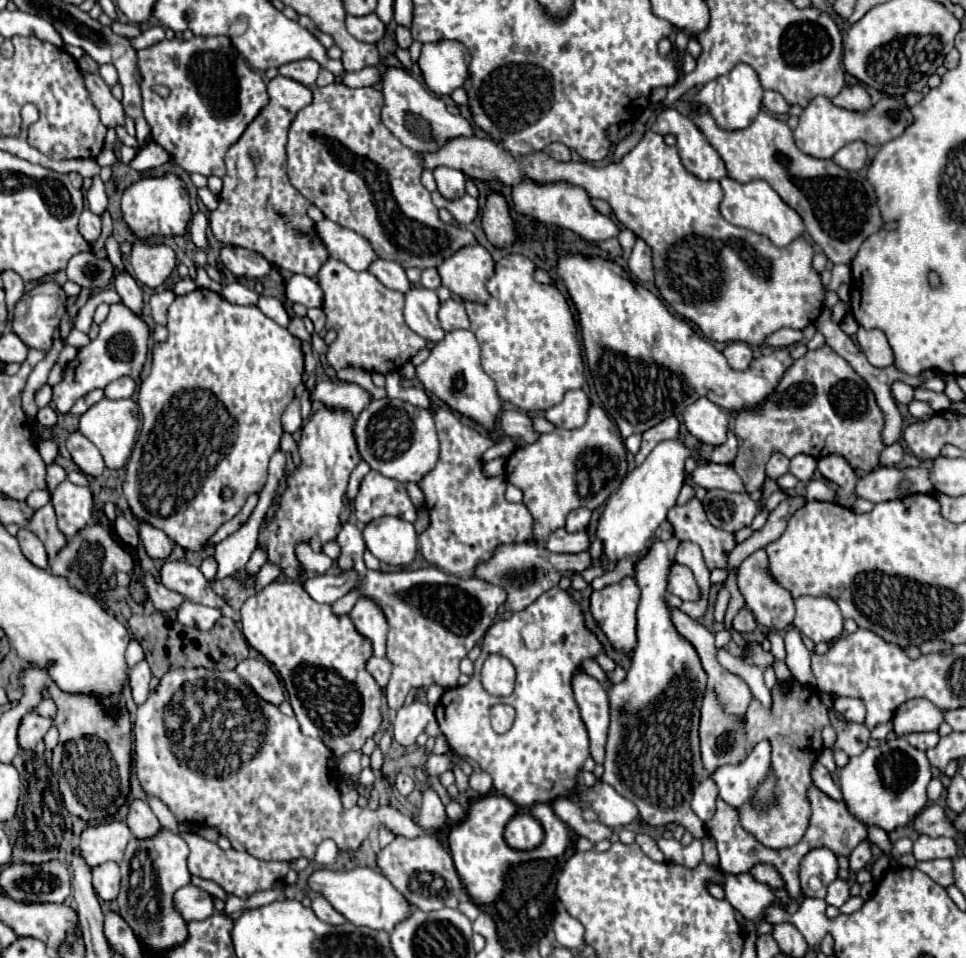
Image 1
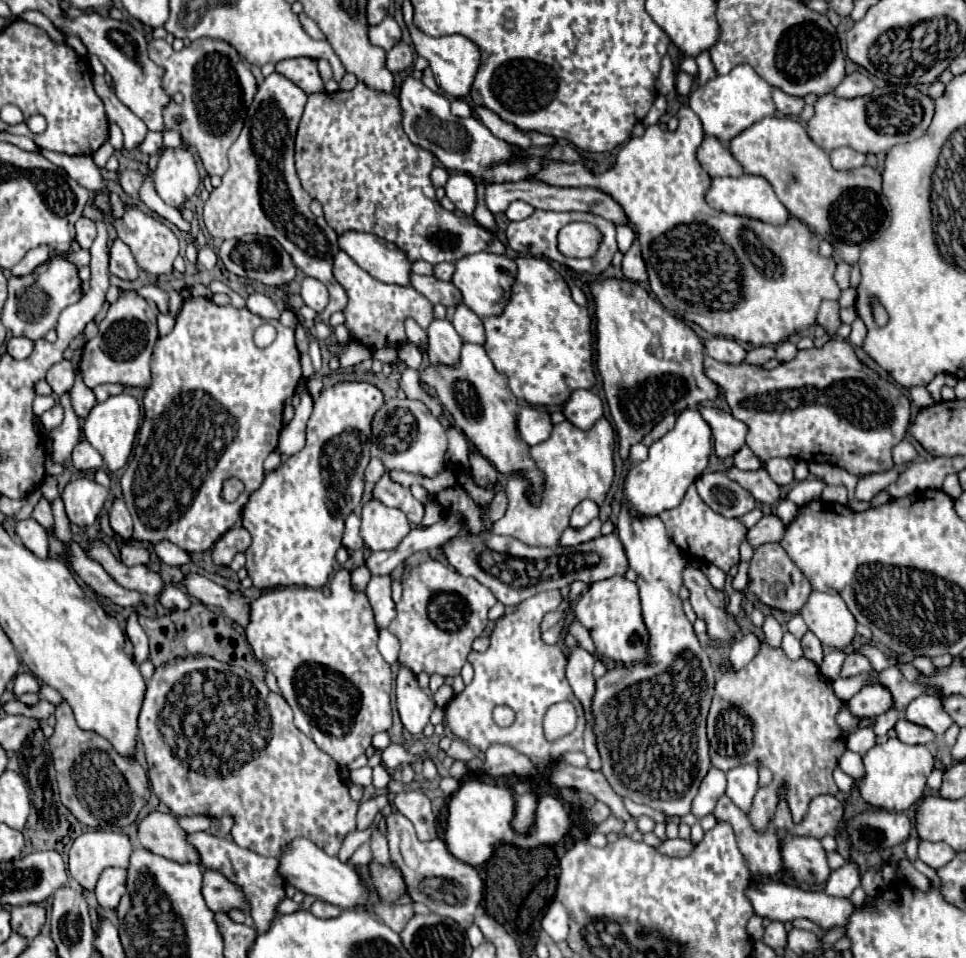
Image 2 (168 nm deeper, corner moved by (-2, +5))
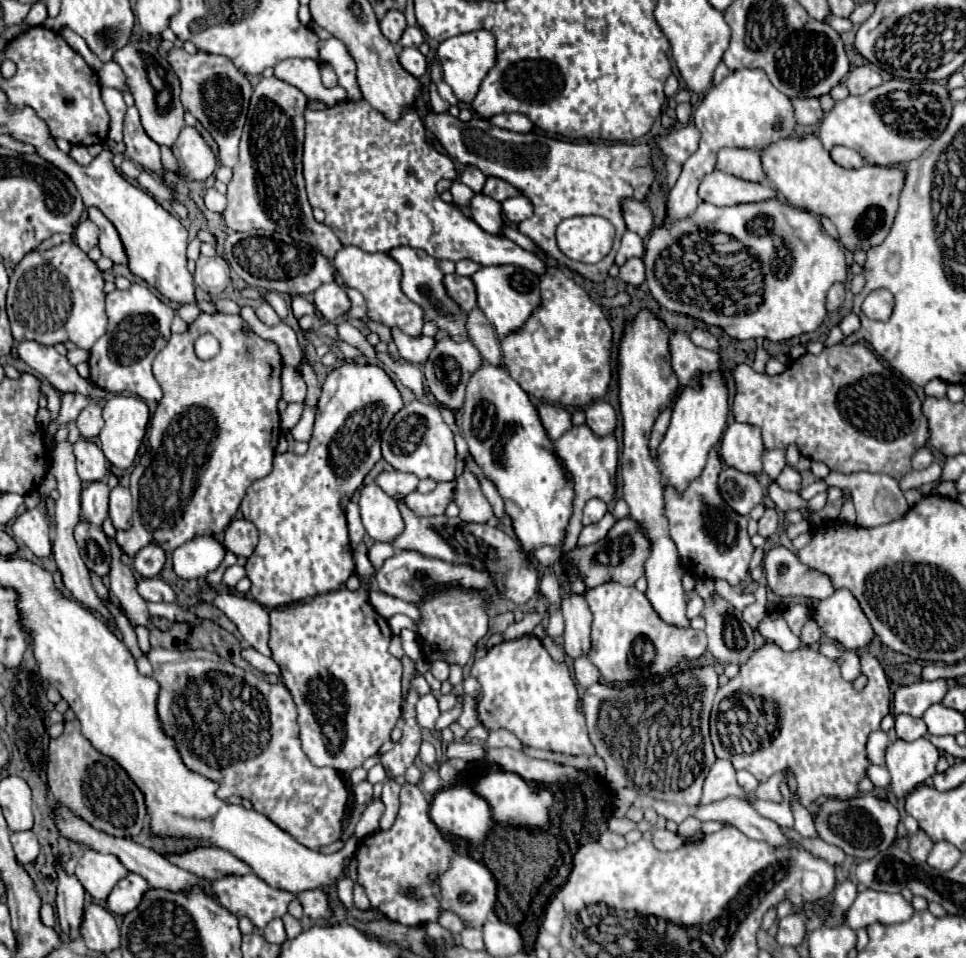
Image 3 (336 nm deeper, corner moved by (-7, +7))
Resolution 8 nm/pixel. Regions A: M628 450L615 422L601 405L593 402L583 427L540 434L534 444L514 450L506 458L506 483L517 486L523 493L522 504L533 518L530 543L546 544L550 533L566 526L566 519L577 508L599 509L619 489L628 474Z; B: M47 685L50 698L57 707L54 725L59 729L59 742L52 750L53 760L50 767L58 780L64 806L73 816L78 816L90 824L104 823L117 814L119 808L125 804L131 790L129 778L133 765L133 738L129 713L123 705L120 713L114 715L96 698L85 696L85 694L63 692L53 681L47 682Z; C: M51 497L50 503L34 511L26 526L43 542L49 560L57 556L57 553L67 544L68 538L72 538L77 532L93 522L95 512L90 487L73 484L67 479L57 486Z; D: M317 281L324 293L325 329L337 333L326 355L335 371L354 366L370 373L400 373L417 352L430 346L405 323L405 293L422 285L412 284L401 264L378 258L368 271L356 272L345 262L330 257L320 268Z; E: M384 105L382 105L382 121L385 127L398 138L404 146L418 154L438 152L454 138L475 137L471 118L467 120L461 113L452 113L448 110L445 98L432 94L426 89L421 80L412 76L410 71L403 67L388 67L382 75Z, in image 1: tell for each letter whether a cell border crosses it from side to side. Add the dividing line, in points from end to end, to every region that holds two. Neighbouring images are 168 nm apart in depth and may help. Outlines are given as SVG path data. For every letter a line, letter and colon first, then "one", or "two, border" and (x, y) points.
A: one
B: one
C: two, border (51, 502), (57, 526), (68, 537)
D: two, border (368, 271), (385, 286), (404, 293)
E: one

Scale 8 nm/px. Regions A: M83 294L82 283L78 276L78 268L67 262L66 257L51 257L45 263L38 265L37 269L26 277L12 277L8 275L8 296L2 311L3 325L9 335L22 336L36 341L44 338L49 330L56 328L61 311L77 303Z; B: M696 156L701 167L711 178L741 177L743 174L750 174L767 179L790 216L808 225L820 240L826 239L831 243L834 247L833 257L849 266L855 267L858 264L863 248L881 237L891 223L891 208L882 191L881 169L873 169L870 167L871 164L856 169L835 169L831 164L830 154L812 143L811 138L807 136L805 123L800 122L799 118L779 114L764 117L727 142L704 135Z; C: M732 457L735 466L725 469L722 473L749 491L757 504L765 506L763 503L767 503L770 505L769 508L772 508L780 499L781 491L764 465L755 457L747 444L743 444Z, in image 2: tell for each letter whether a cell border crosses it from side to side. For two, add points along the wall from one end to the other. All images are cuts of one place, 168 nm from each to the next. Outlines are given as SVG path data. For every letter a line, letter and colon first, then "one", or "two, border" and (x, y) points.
A: one
B: two, border (724, 142), (724, 145), (744, 173)
C: two, border (763, 465), (751, 470), (734, 466)

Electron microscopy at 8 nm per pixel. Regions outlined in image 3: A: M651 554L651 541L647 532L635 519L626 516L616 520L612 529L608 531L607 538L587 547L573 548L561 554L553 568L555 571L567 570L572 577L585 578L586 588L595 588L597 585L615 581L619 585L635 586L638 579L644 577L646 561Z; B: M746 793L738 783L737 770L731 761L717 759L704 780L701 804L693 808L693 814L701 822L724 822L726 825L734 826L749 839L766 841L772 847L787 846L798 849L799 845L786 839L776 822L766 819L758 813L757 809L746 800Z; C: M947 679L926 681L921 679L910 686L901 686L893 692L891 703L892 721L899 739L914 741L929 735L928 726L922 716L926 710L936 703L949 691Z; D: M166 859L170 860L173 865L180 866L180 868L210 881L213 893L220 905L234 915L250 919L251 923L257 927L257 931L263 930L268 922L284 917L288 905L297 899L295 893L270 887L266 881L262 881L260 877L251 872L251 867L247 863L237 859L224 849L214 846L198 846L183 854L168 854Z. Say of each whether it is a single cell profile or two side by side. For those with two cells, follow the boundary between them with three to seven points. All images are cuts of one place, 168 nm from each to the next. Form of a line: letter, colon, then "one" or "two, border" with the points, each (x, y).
A: one
B: two, border (745, 800), (738, 796), (725, 796), (718, 800), (701, 804)
C: two, border (892, 715), (906, 713), (920, 718)
D: two, border (250, 872), (243, 875), (227, 874), (211, 882)

